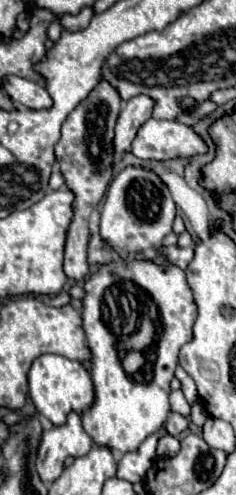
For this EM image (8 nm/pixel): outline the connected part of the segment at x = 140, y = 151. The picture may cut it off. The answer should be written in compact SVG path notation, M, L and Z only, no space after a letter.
M150 117L140 125L130 151L144 161L164 161L206 153L206 145L188 125Z

